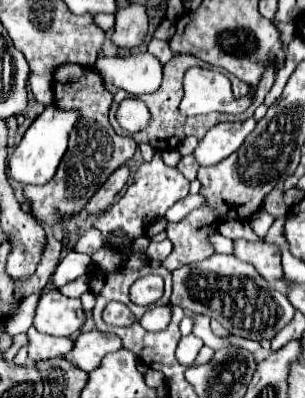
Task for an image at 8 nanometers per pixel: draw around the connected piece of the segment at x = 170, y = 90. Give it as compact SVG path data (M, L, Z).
M176 54L176 56L164 66L164 80L162 80L160 90L156 90L154 94L142 96L142 100L144 100L146 106L148 106L148 110L152 112L152 122L150 122L150 126L148 126L144 132L132 134L132 138L134 138L138 144L150 144L150 146L156 148L158 152L174 150L174 148L178 148L178 144L180 144L186 136L194 134L194 136L202 138L202 134L204 134L210 126L218 124L218 122L224 118L224 114L218 114L218 118L200 118L200 120L196 118L196 120L188 120L186 116L180 114L178 106L180 106L180 100L182 100L182 78L184 78L184 72L186 72L190 66L196 66L196 58L194 58L192 54Z

